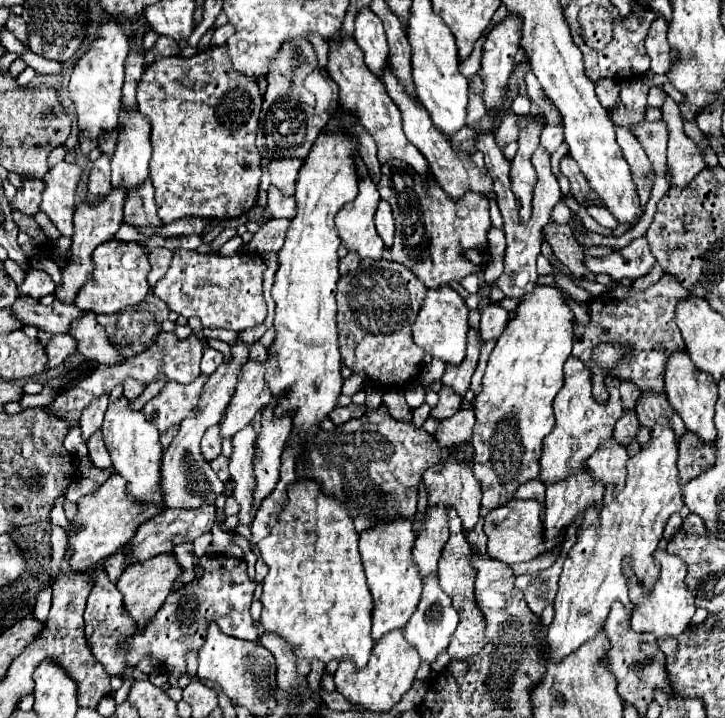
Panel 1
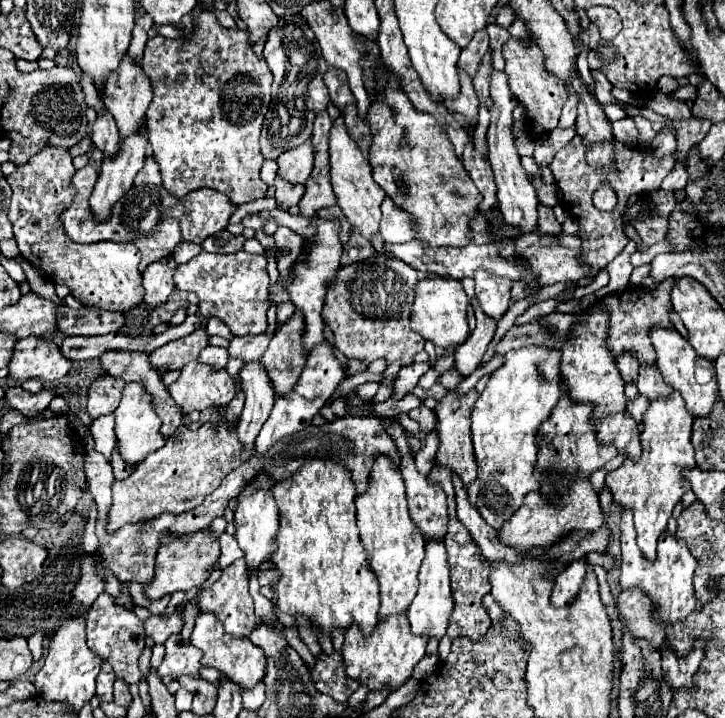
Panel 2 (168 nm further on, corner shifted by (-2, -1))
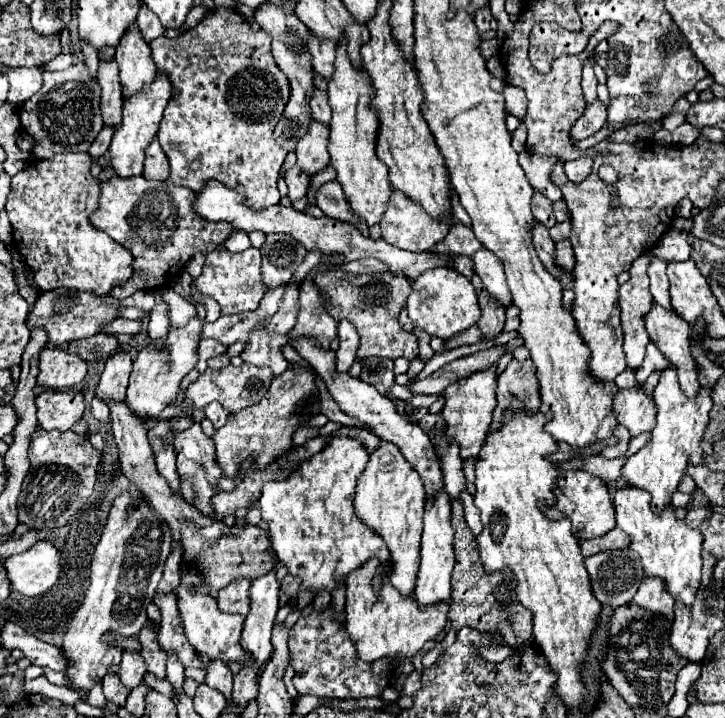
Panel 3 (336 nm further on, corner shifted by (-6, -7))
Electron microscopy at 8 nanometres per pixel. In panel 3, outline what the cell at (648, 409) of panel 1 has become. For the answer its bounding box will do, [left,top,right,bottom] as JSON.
[636,344,670,386]

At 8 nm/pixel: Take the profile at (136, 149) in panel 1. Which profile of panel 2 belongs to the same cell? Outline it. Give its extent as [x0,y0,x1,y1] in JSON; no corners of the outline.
[104,54,150,138]

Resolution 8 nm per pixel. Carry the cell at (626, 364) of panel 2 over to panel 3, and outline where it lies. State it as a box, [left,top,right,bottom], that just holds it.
[620,252,652,370]

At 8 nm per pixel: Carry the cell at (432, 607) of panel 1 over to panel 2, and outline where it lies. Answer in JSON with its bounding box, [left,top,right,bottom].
[408,542,454,638]

